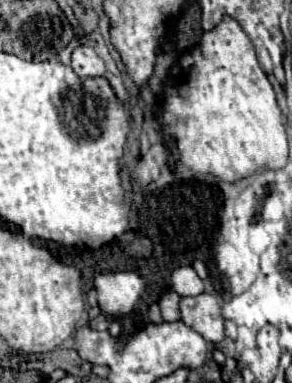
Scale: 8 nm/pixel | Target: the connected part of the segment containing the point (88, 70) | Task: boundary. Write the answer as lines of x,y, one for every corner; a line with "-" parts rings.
77,47
71,55
71,65
79,77
99,77
105,73
103,59
91,47

